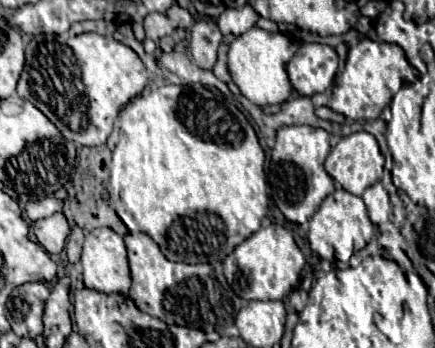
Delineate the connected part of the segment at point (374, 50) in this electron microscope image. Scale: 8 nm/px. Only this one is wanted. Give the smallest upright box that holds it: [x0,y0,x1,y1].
[328,38,416,122]

